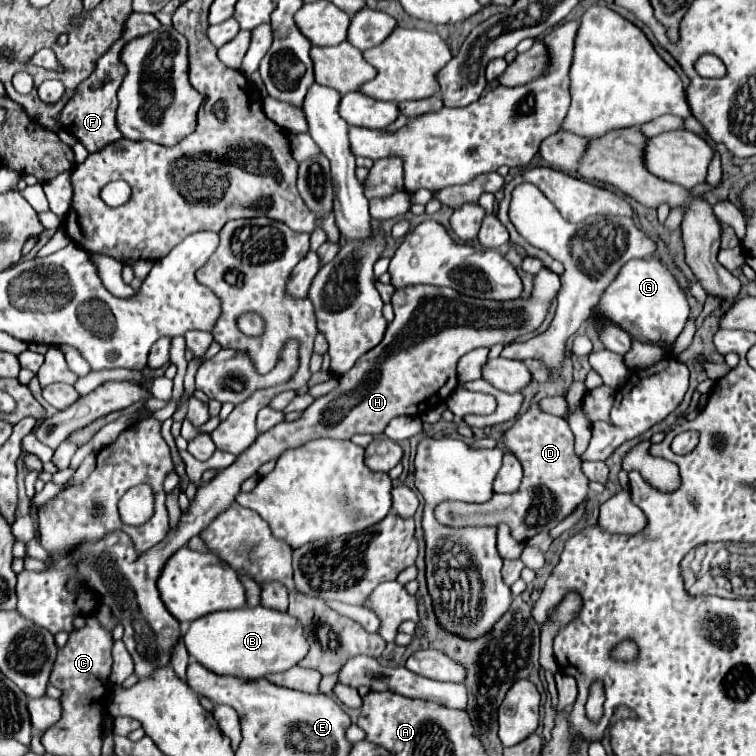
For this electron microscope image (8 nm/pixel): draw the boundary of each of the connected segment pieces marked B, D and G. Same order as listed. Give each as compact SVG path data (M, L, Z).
M264 606L212 612L190 624L184 634L188 654L218 676L234 676L244 680L258 680L272 672L284 672L296 666L308 650L302 626L286 612Z
M532 404L502 434L502 444L522 462L524 468L522 484L518 492L494 494L484 504L466 504L460 510L466 526L488 524L496 528L498 524L508 524L512 530L512 538L524 542L536 536L538 532L554 528L564 518L568 518L580 504L588 500L588 490L590 490L588 478L580 470L580 458L574 452L574 436L564 418L544 412L540 404Z
M630 260L622 266L618 278L606 288L600 302L592 308L586 322L594 332L600 332L598 322L612 322L626 330L634 340L652 342L658 346L674 344L688 320L688 302L684 290L660 260Z

